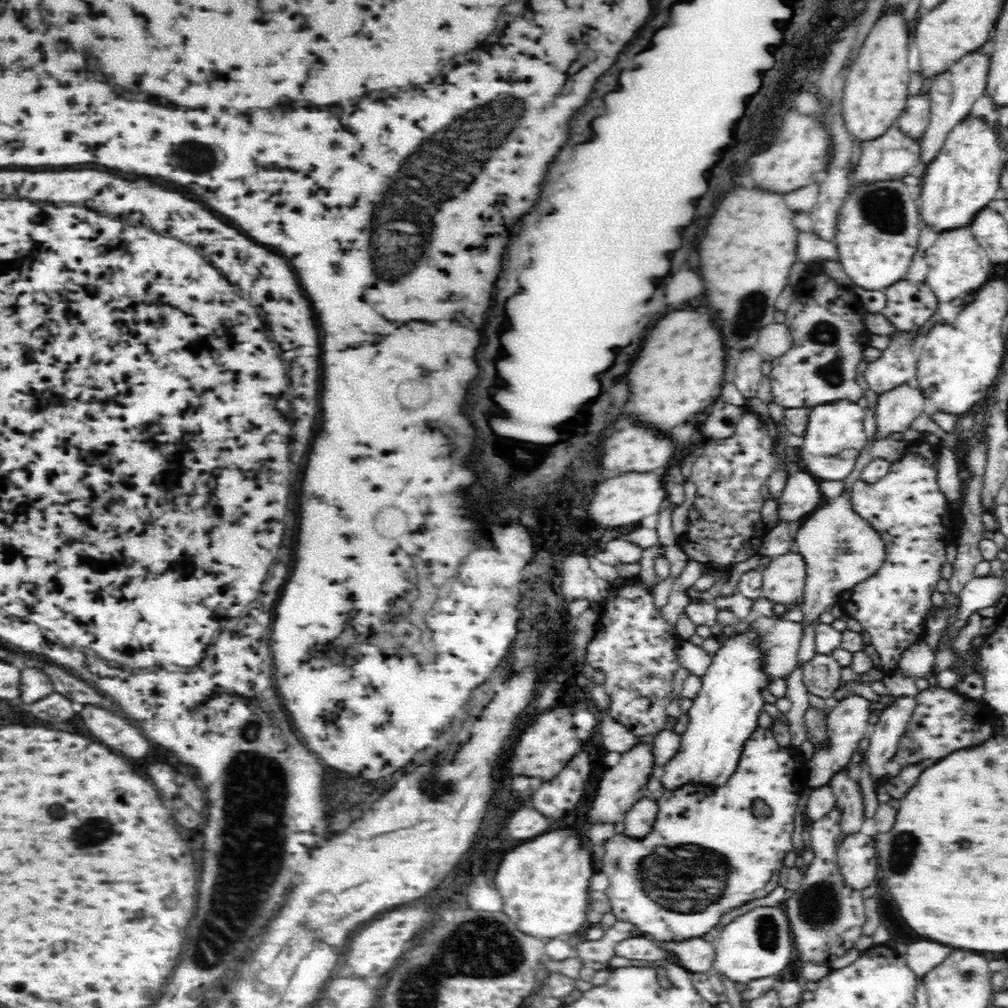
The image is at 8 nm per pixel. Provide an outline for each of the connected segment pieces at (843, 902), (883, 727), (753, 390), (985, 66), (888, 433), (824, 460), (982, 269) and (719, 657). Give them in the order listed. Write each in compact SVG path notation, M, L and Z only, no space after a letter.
M835 805L826 816L811 824L810 842L814 858L804 872L800 888L782 902L790 919L791 934L793 942L796 942L799 959L802 958L804 963L830 964L854 948L856 941L863 936L865 899L861 891L853 890L844 882L837 867L836 838L840 836L842 828L842 812L844 809Z
M902 696L878 713L880 722L868 736L869 746L866 747L864 757L870 766L869 777L876 788L887 778L886 763L896 756L900 739L907 730L907 723L912 718L916 705L914 696Z
M754 349L740 353L740 359L734 368L735 378L733 383L738 387L745 400L758 396L758 388L760 388L760 382L764 378L761 371L763 362L764 357L756 354Z
M968 51L962 55L955 63L952 63L945 71L935 74L931 78L930 97L932 97L932 116L928 130L923 135L922 142L922 161L928 164L938 151L943 147L948 132L964 122L964 118L970 116L974 102L984 96L986 88L987 72L989 71L988 54L976 51Z
M910 384L898 386L886 394L880 394L875 407L876 441L891 438L892 434L904 434L910 441L915 440L916 432L912 429L912 422L924 412L926 400L919 388L912 388Z
M850 401L814 406L809 412L804 443L795 451L801 468L819 482L848 478L868 440L864 432L865 411L857 402Z
M970 226L940 234L934 245L927 248L924 254L930 266L924 283L932 289L938 303L949 303L976 292L988 282L988 276L993 272L993 264L984 248L980 247Z
M752 626L746 632L727 636L722 642L706 675L701 677L702 690L688 710L689 724L681 735L680 750L664 766L660 782L665 789L678 788L688 782L722 786L736 772L744 746L760 727L758 718L766 706L762 692L773 683L773 676L767 670L767 658L763 634Z

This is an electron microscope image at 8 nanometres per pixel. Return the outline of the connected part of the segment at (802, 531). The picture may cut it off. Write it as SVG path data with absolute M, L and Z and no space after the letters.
M843 490L836 498L822 502L822 506L801 522L797 528L794 541L798 546L798 552L804 555L804 561L806 561L806 586L801 610L808 626L814 626L816 622L819 622L818 616L826 608L837 603L842 591L855 587L859 582L872 576L882 566L885 559L883 540L866 520L853 511L849 498L850 493Z

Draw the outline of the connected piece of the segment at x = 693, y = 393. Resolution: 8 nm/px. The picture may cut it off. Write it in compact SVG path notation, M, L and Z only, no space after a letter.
M704 308L696 312L672 312L664 320L654 326L638 354L638 360L632 364L626 374L626 382L630 388L630 404L634 408L634 416L640 425L656 430L658 434L670 434L676 426L682 426L702 414L720 398L720 384L724 378L724 346L718 330L708 320Z

